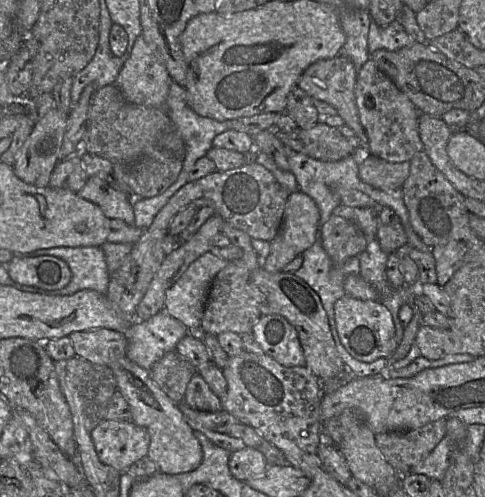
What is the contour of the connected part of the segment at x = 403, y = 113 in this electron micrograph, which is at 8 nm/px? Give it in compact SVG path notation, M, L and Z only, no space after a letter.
M372 58L357 71L354 93L359 119L367 137L366 153L398 163L409 162L416 153L423 150L418 128L419 110L378 69Z

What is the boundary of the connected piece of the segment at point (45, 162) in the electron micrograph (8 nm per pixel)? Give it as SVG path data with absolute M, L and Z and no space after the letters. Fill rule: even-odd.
M56 107L34 121L33 129L20 148L13 164L15 175L19 179L36 187L49 186L52 172L60 161L66 127L66 115Z

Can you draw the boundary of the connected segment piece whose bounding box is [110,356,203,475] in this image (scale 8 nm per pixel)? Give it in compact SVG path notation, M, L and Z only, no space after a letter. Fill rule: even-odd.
M127 356L116 360L110 366L116 377L117 388L130 406L132 422L145 428L149 435L150 444L147 457L156 464L158 471L168 475L176 475L198 468L202 462L203 453L199 442L193 435L193 429L186 421L178 404L172 401L151 378L149 370L140 367L129 360Z

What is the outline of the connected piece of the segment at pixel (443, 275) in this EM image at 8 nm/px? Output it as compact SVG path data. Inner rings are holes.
M451 241L430 251L436 261L437 284L443 287L461 266L467 252L464 241Z

